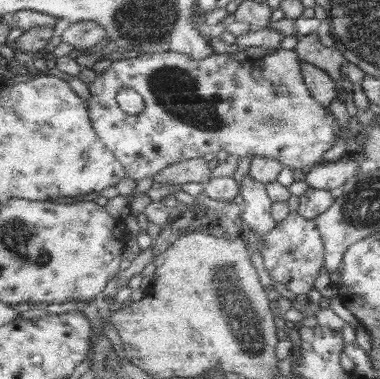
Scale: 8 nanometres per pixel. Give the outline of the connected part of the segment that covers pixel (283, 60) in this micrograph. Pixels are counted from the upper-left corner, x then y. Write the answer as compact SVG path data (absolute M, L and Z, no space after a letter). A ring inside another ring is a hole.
M294 49L268 51L268 53L260 59L245 58L240 61L233 58L233 56L234 53L214 53L212 56L204 58L204 60L196 60L188 54L168 51L143 53L137 57L125 59L115 56L112 66L110 66L104 74L97 75L96 80L88 86L91 94L91 98L88 101L88 108L91 110L92 125L94 125L94 129L96 129L96 132L100 135L100 139L104 141L104 144L107 144L107 147L112 149L112 152L115 152L116 158L123 164L129 177L136 180L150 178L150 176L153 177L155 174L158 174L158 172L163 171L164 168L170 167L171 164L176 164L182 160L202 157L204 154L208 154L208 152L212 152L216 155L220 150L224 150L227 154L234 154L238 157L249 156L250 158L250 156L265 156L275 158L281 168L288 166L293 170L300 170L300 172L306 174L310 168L314 167L316 164L320 164L322 161L322 154L334 146L336 136L342 138L345 142L343 136L345 128L340 128L336 119L333 118L327 110L322 109L307 92L306 84L303 82L300 60L296 52L294 52ZM122 87L133 88L134 91L142 96L145 103L145 109L142 113L130 116L130 114L126 114L126 112L118 106L116 96L118 96L118 92L120 92L120 88Z

